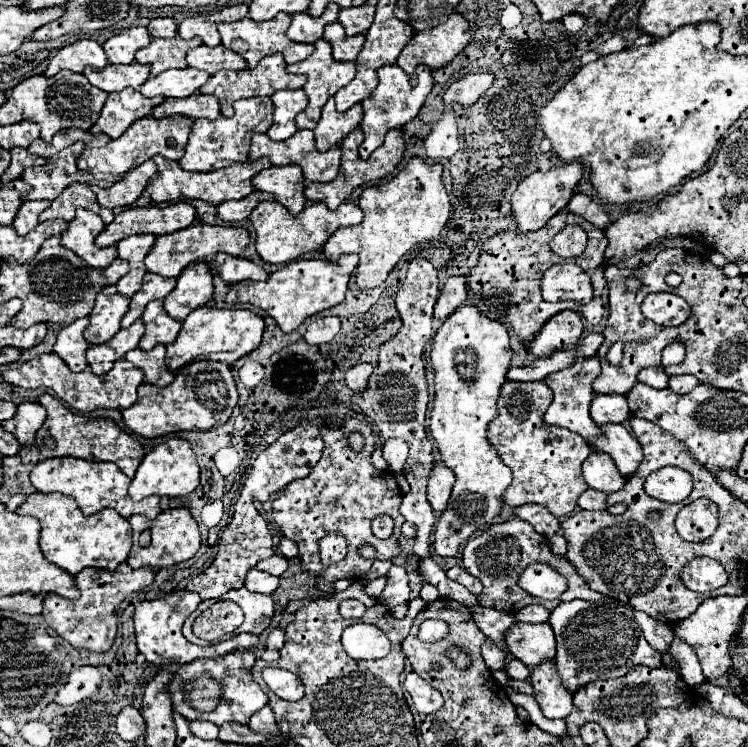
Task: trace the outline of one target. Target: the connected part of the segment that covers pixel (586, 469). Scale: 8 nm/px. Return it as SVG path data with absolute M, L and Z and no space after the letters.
M596 450L582 462L582 476L590 488L602 492L616 492L624 486L626 480L620 476L614 460L608 454Z

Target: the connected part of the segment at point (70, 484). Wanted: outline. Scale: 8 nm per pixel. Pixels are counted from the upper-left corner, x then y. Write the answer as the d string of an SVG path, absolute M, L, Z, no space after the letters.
M72 456L48 458L48 460L36 464L36 468L30 474L30 480L38 492L44 492L44 494L58 492L64 496L72 496L84 516L96 514L98 510L108 508L108 506L114 508L124 518L130 518L134 514L142 514L142 516L152 520L162 512L160 510L160 496L148 496L142 502L134 502L128 496L130 478L112 462L90 462L90 460L72 458Z

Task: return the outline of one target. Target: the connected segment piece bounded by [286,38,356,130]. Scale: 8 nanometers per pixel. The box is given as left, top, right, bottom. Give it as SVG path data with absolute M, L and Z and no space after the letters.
M316 40L314 42L314 46L316 46L316 50L314 50L314 54L312 56L308 56L306 60L302 60L302 62L296 62L296 64L290 64L286 70L288 72L298 72L298 74L306 74L308 76L308 82L304 84L304 92L306 92L306 96L308 96L308 106L306 106L306 110L304 112L300 112L298 116L296 116L296 128L298 130L304 130L304 128L314 128L316 126L316 122L320 120L320 110L322 110L322 106L326 104L326 100L330 98L330 96L334 96L336 94L336 90L338 88L342 88L342 86L346 86L352 78L354 78L354 74L356 74L356 66L354 66L354 62L336 62L336 60L332 60L332 48L330 48L330 44L326 42L326 40Z

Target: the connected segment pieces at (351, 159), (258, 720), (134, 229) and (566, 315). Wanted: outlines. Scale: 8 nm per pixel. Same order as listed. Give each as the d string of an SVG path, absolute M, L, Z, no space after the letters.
M354 128L340 144L340 150L342 150L342 166L340 166L340 172L338 176L332 180L332 182L308 182L306 188L304 188L304 196L308 202L324 202L330 210L336 210L350 194L354 188L366 184L366 182L378 182L386 176L390 176L394 172L394 168L398 166L398 162L402 160L402 154L404 154L404 140L402 140L402 132L400 130L392 130L386 134L386 140L380 148L376 148L368 160L362 160L358 156L358 144L362 142L362 130L360 128Z
M264 706L260 712L256 712L256 716L252 716L248 726L258 728L258 726L278 726L278 724L276 724L276 718L274 718L274 712L270 710L270 706Z
M178 202L166 208L124 208L114 216L114 222L106 224L96 236L96 246L106 248L118 244L122 238L132 234L170 234L188 228L194 222L196 210L192 204Z
M562 310L540 328L540 332L528 342L526 350L536 358L550 356L554 350L574 346L580 340L582 330L582 318L572 310Z

